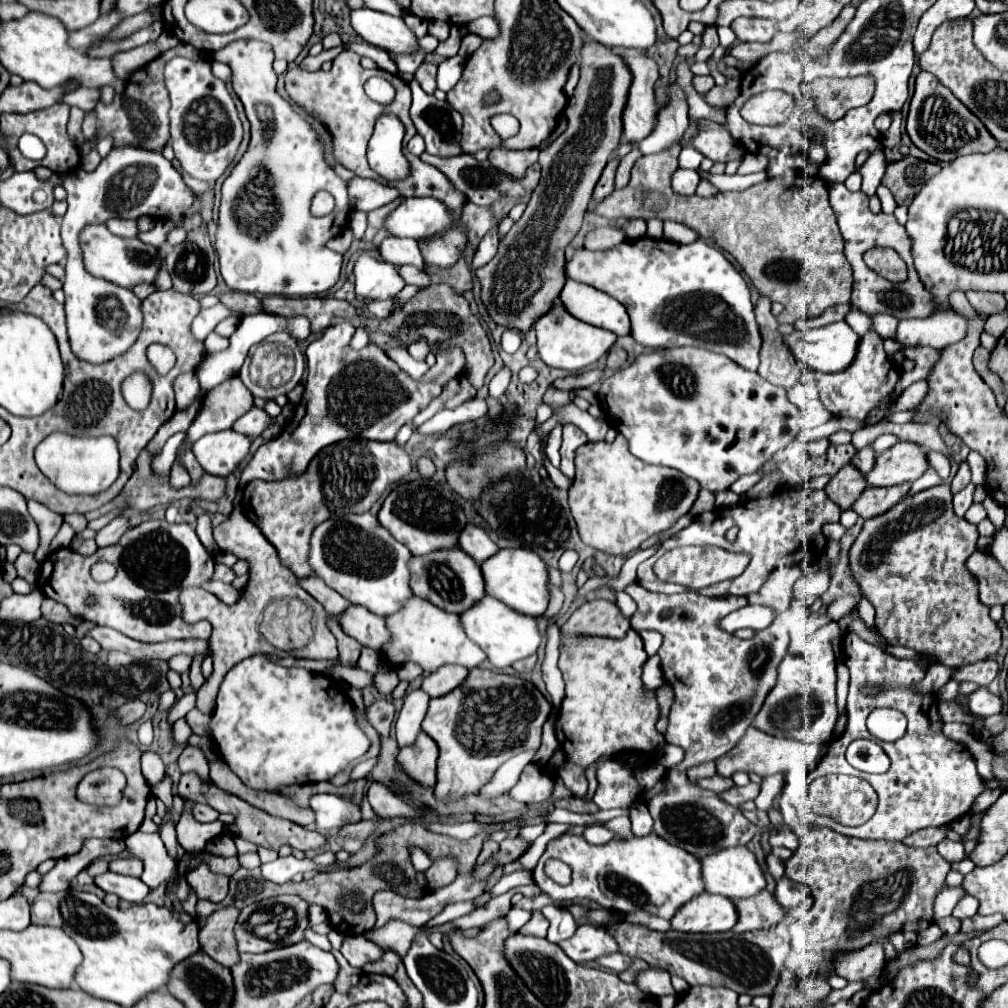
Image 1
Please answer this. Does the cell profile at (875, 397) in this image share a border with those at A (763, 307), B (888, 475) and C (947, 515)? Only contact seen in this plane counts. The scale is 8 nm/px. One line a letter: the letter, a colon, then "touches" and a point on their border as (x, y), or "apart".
A: touches (801, 374)
B: apart
C: apart

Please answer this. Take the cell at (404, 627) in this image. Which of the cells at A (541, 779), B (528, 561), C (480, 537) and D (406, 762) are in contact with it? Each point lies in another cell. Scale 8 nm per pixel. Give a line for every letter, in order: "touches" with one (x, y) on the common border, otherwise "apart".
A: apart
B: apart
C: apart
D: apart

